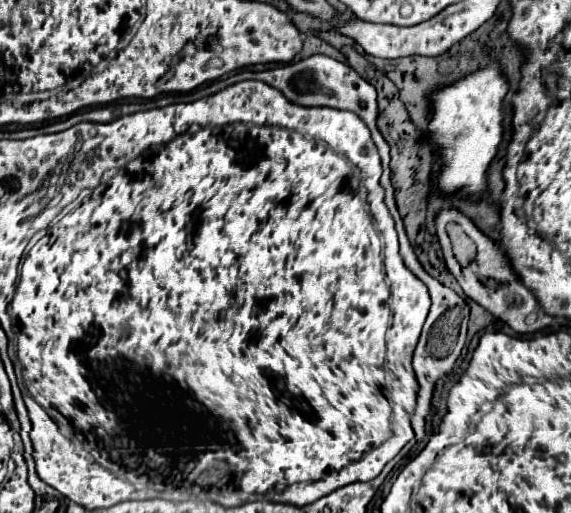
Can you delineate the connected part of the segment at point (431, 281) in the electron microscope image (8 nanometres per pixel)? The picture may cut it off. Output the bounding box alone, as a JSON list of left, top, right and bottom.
[388,207,468,423]

